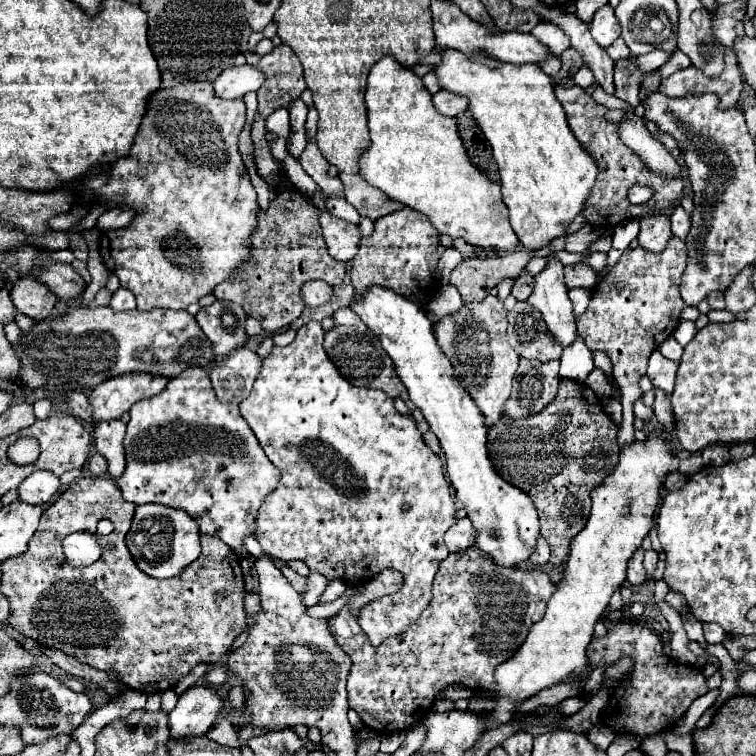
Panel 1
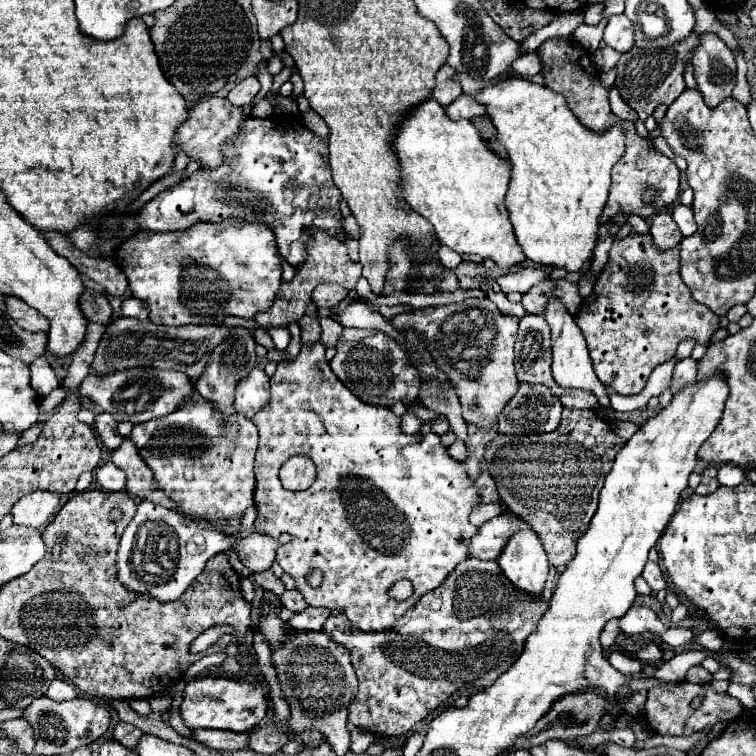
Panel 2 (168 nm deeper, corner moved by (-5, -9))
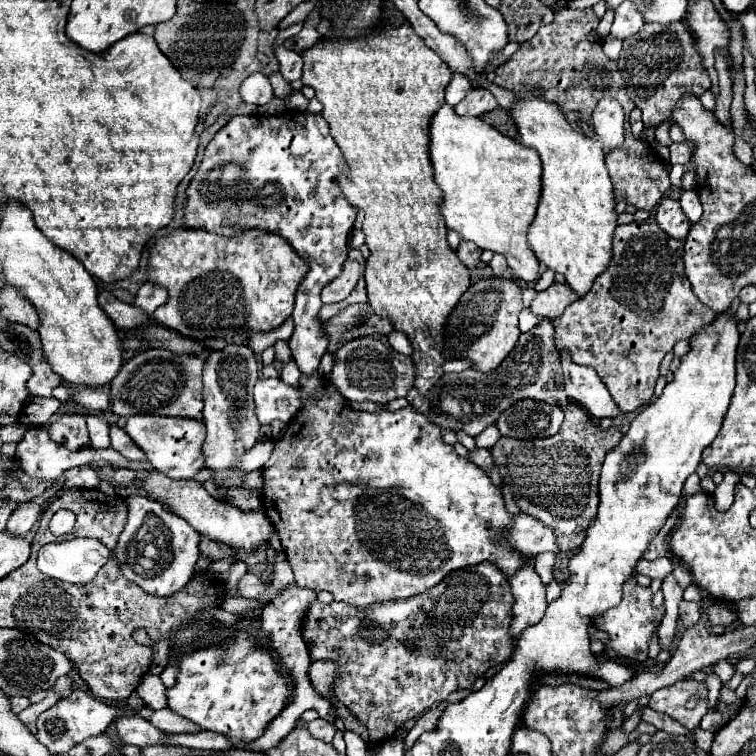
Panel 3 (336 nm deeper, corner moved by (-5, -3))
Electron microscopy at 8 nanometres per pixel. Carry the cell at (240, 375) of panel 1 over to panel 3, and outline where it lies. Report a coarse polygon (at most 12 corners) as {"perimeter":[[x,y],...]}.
{"perimeter":[[282,379],[254,385],[262,425],[288,423],[298,411],[298,391]]}

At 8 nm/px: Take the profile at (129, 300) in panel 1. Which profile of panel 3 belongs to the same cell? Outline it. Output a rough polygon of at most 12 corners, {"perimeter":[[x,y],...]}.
{"perimeter":[[144,283],[138,289],[134,305],[152,315],[166,303],[162,287]]}

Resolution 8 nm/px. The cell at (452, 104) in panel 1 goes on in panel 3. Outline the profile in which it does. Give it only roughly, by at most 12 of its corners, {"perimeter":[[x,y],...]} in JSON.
{"perimeter":[[474,89],[454,107],[458,115],[492,111],[498,101],[490,91]]}

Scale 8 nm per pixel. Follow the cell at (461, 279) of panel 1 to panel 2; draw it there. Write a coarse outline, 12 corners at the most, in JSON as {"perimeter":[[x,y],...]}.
{"perimeter":[[474,261],[454,269],[462,289],[480,289],[486,269]]}

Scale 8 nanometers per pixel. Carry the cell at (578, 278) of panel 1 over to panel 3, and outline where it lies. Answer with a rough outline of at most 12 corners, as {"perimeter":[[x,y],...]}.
{"perimeter":[[552,283],[538,291],[530,311],[556,319],[574,303],[578,293],[568,283]]}

